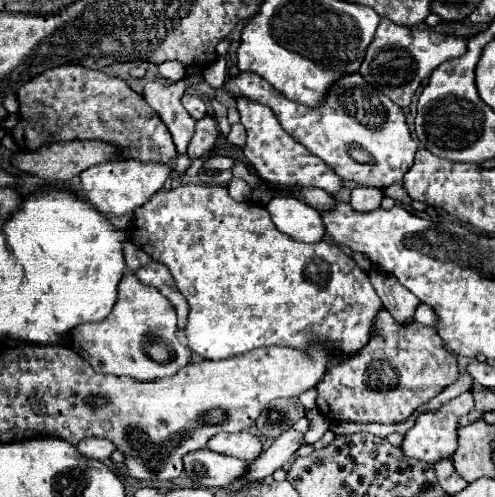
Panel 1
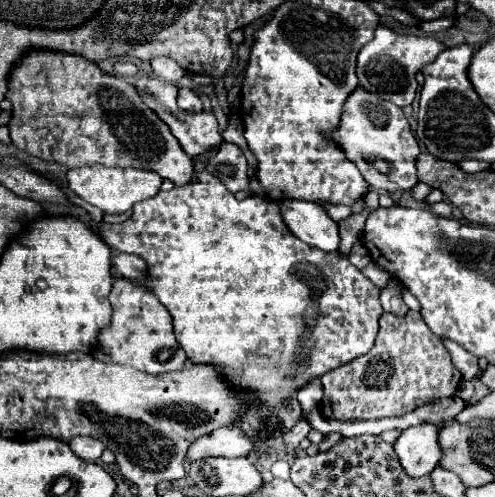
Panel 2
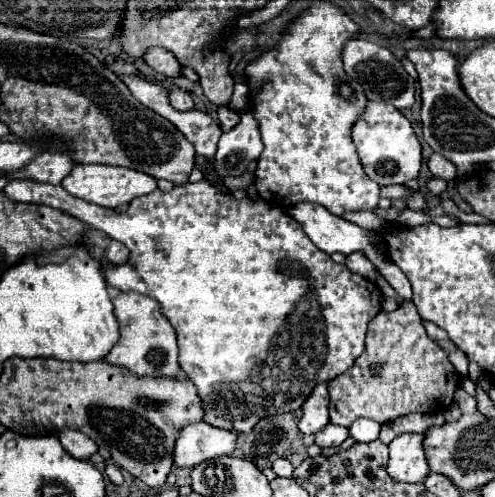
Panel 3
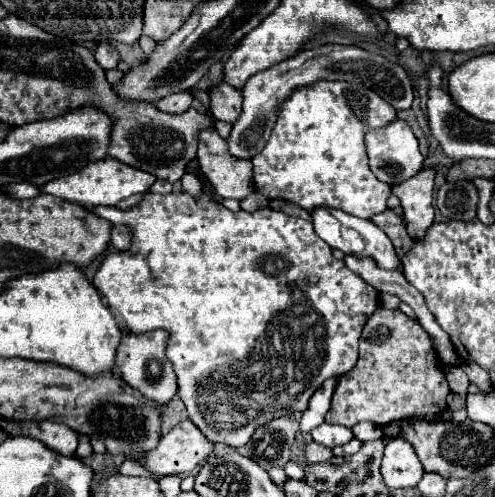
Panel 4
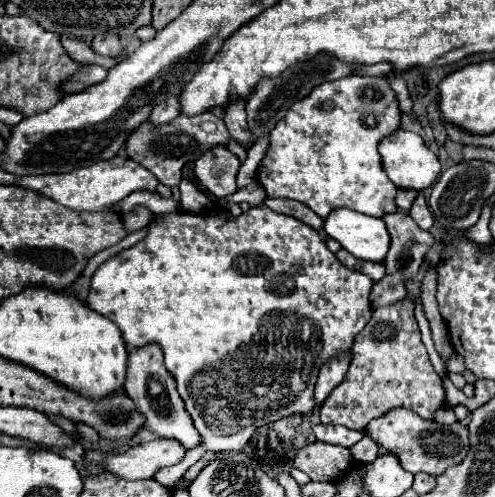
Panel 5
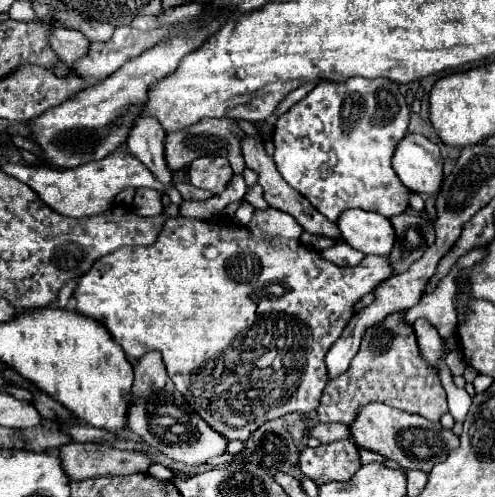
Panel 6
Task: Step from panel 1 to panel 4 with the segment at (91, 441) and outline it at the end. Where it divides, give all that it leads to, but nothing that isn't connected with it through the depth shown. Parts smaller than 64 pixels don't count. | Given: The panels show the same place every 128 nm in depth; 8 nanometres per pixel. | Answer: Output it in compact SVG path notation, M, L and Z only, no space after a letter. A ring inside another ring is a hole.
M4 420L2 430L6 430L10 436L30 436L46 444L50 450L62 454L62 456L74 456L78 446L78 434L68 428L66 424L56 424L52 420L42 422L16 422L16 420Z

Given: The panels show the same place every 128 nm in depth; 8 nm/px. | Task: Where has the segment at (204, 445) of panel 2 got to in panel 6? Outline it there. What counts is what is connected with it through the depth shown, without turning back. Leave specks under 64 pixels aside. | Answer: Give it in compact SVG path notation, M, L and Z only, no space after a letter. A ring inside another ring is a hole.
M70 442L60 446L60 462L70 480L146 472L152 464L148 454L116 450L112 446L92 442Z

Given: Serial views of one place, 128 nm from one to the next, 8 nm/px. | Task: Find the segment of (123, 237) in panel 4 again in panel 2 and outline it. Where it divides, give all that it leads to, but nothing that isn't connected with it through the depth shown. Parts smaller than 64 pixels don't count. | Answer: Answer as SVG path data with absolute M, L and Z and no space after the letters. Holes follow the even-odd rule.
M122 252L112 256L112 266L114 266L124 278L130 278L130 280L140 280L140 276L144 276L144 272L146 272L146 264L144 264L138 256L122 254Z

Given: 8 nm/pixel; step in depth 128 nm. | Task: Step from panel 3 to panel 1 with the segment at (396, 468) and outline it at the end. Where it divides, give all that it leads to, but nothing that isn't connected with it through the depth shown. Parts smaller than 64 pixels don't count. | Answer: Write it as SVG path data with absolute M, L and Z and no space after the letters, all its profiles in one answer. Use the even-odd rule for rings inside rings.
M464 392L460 396L456 396L454 400L450 400L446 406L434 410L432 414L424 412L416 418L416 424L406 432L404 442L402 442L402 452L408 458L416 458L422 460L426 464L436 464L442 458L452 456L452 452L456 450L456 426L458 426L458 418L468 414L474 408L474 400L472 400L472 392Z

